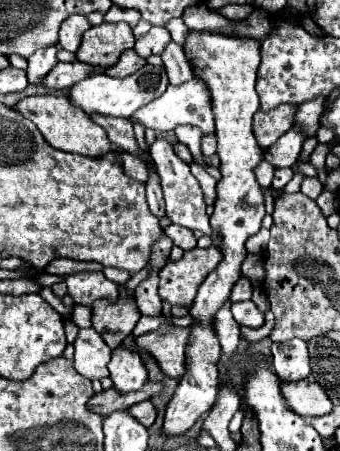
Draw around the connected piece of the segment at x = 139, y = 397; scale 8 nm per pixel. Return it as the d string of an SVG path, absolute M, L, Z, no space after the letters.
M147 382L145 388L141 388L141 392L125 392L123 394L123 392L117 392L115 388L111 388L111 390L103 390L99 394L93 394L91 400L87 402L87 408L101 414L101 416L109 416L111 412L125 410L131 404L149 400L151 396L157 396L159 392L161 392L161 386L151 384L151 382Z

